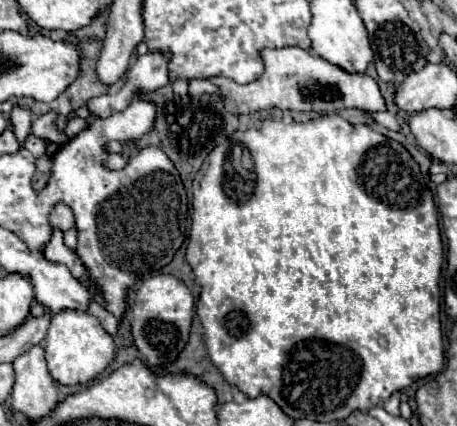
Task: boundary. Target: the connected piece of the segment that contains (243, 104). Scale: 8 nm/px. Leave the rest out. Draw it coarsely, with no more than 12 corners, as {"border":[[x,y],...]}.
{"border":[[263,48],[251,84],[209,78],[229,112],[385,110],[377,82],[303,48]]}

